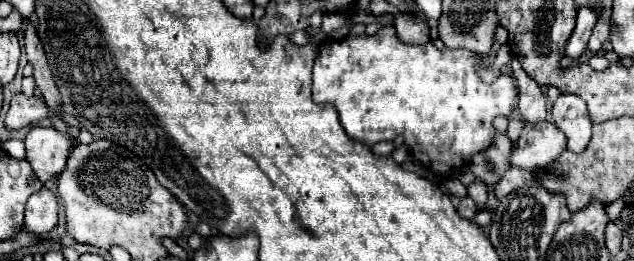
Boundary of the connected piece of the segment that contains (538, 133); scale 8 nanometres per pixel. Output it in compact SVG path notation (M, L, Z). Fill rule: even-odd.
M525 123L519 139L513 145L509 167L521 167L529 171L535 167L545 167L561 155L565 143L565 135L553 123Z

